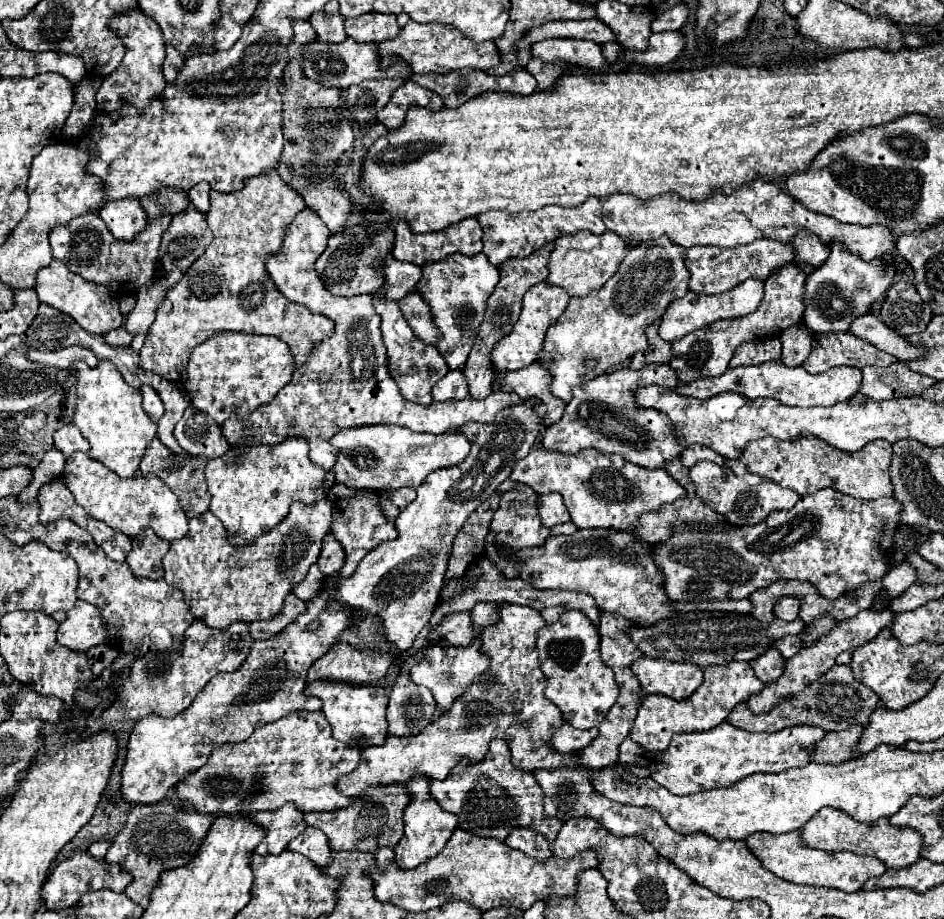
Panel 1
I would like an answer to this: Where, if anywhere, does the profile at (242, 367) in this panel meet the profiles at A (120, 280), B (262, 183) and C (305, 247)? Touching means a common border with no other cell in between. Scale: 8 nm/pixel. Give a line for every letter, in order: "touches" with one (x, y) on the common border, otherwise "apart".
A: apart
B: touches (240, 332)
C: touches (262, 404)

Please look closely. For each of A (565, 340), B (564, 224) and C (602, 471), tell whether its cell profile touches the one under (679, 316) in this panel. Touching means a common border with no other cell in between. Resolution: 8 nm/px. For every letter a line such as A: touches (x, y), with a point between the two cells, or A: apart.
A: touches (669, 305)
B: apart
C: apart

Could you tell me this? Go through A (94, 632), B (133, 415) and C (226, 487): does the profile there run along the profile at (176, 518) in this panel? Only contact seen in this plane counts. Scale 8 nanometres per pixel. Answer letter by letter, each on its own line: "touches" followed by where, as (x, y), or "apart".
A: apart
B: touches (109, 468)
C: apart

